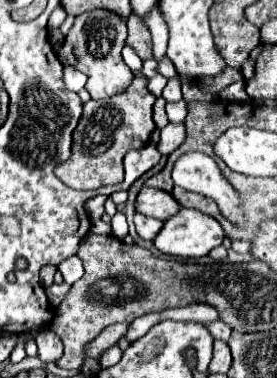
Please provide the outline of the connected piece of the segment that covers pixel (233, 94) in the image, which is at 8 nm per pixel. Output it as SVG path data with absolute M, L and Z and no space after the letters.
M236 81L236 83L228 85L228 87L224 87L218 95L220 95L220 99L230 99L230 101L238 101L238 103L250 101L250 97L244 91L244 81Z

